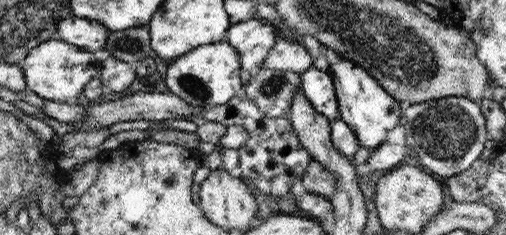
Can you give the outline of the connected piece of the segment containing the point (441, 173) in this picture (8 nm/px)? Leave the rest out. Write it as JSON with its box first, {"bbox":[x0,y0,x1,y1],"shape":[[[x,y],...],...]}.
{"bbox":[405,96,489,178],"shape":[[[466,96],[410,104],[405,115],[406,143],[436,177],[449,178],[468,170],[480,159],[484,143],[489,139],[480,104]]]}

